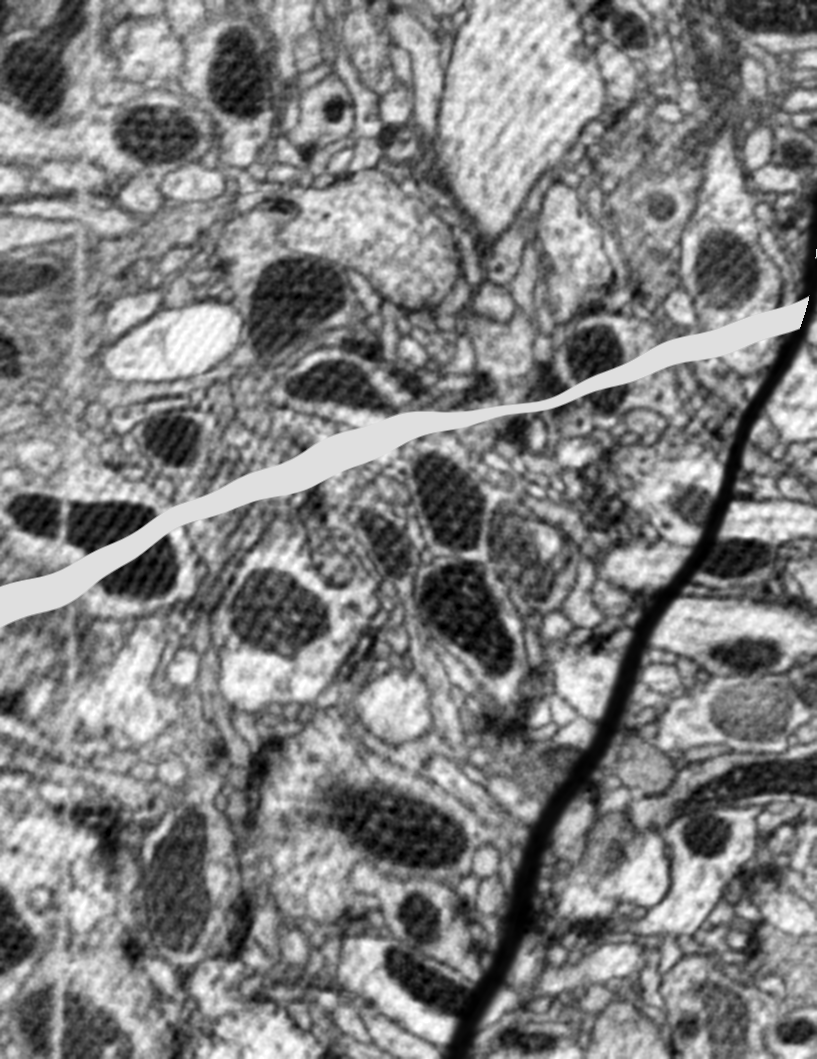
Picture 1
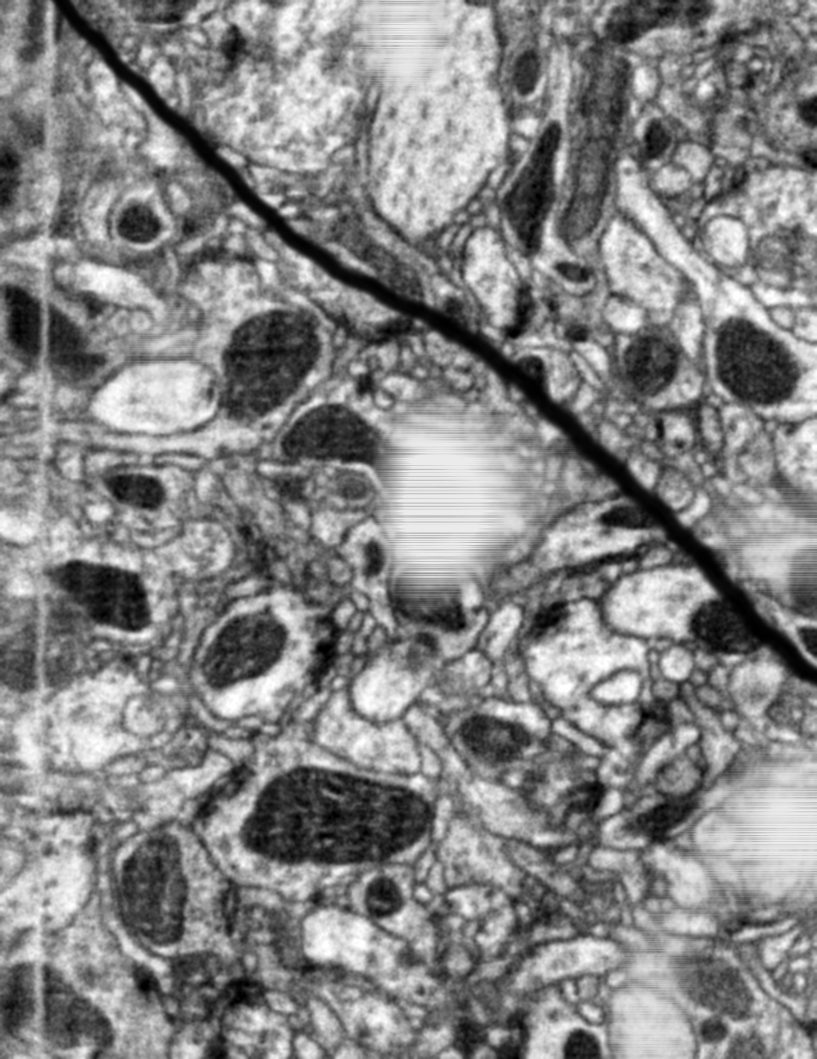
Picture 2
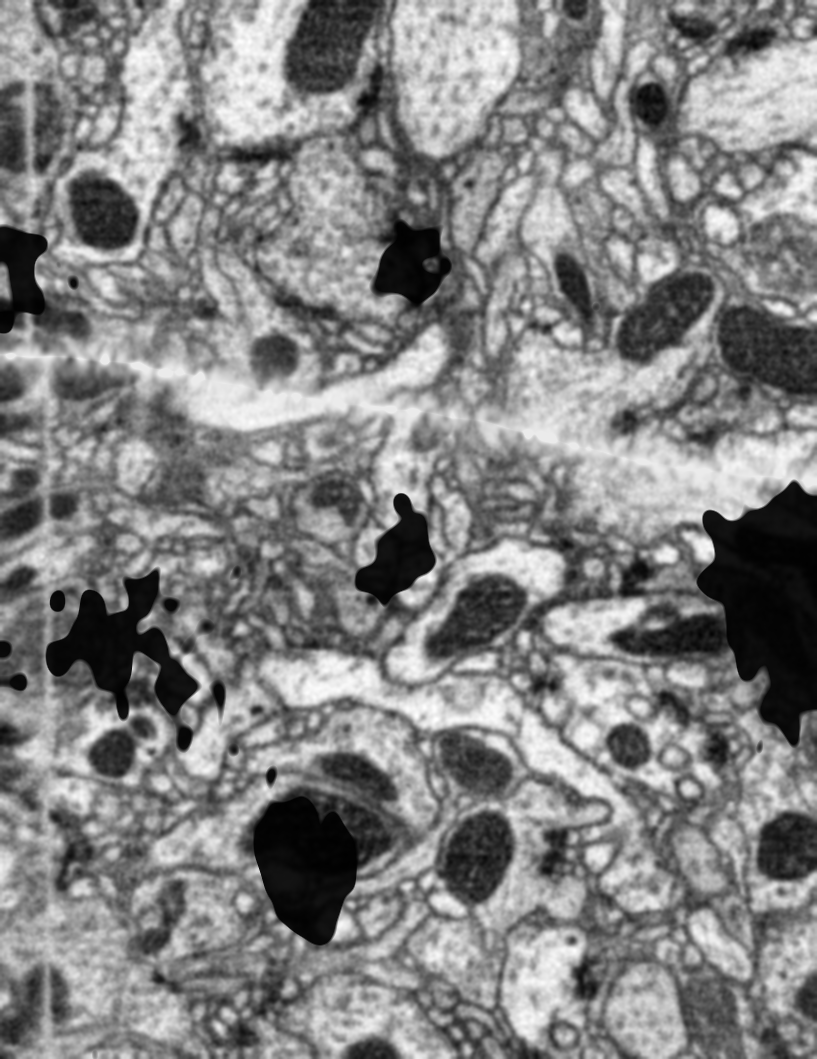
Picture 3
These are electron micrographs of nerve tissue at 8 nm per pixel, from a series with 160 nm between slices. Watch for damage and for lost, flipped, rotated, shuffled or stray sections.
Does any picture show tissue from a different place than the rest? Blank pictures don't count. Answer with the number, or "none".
none

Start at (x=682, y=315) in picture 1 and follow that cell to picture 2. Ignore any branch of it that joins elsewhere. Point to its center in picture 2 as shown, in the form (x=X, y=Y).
(x=623, y=316)

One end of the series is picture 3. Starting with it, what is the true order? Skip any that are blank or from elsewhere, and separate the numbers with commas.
3, 2, 1

